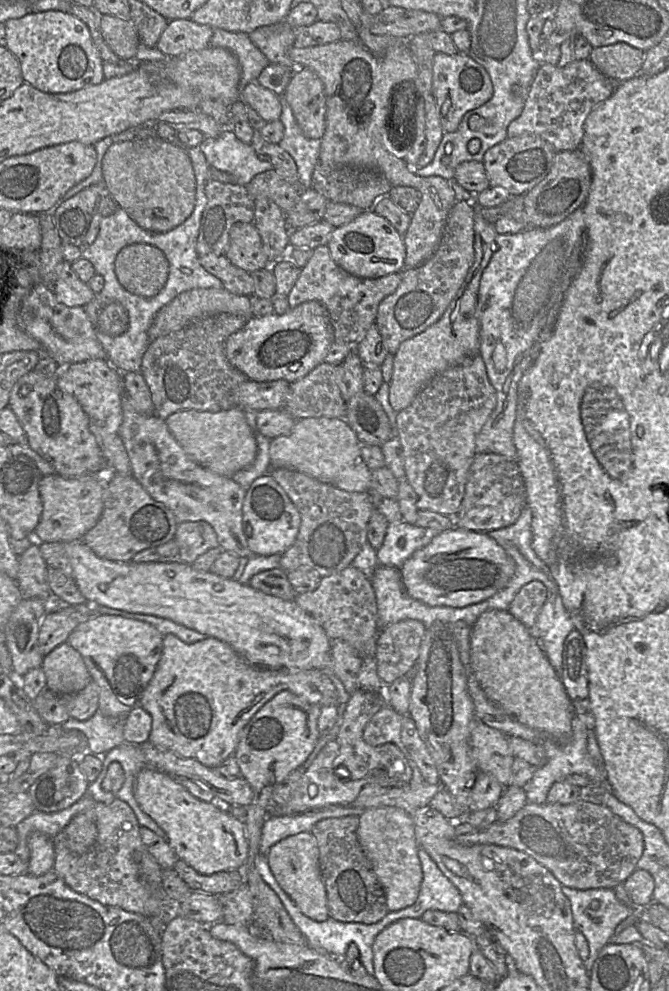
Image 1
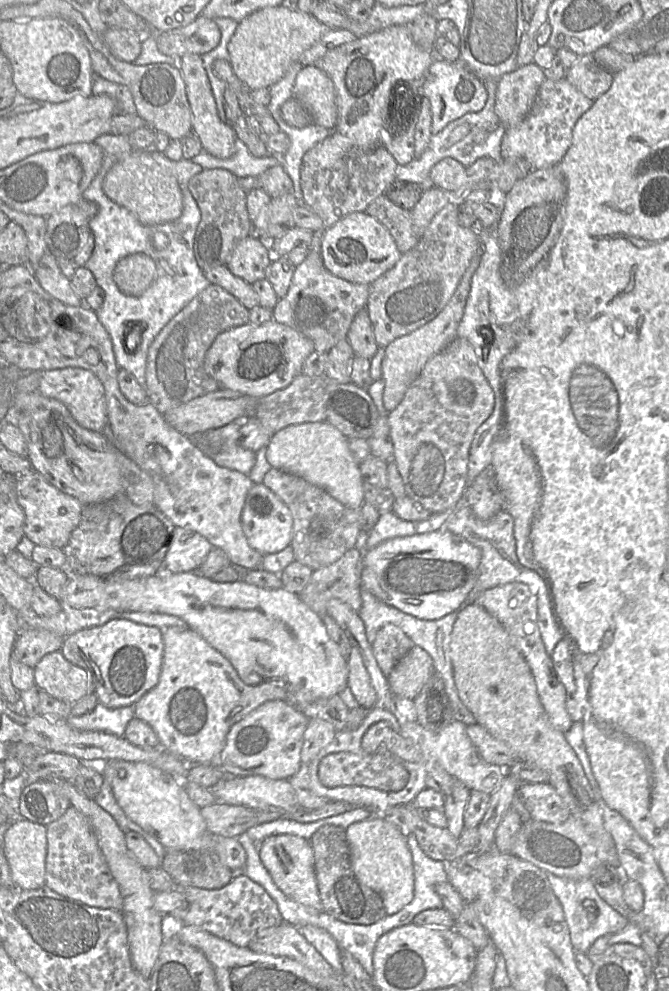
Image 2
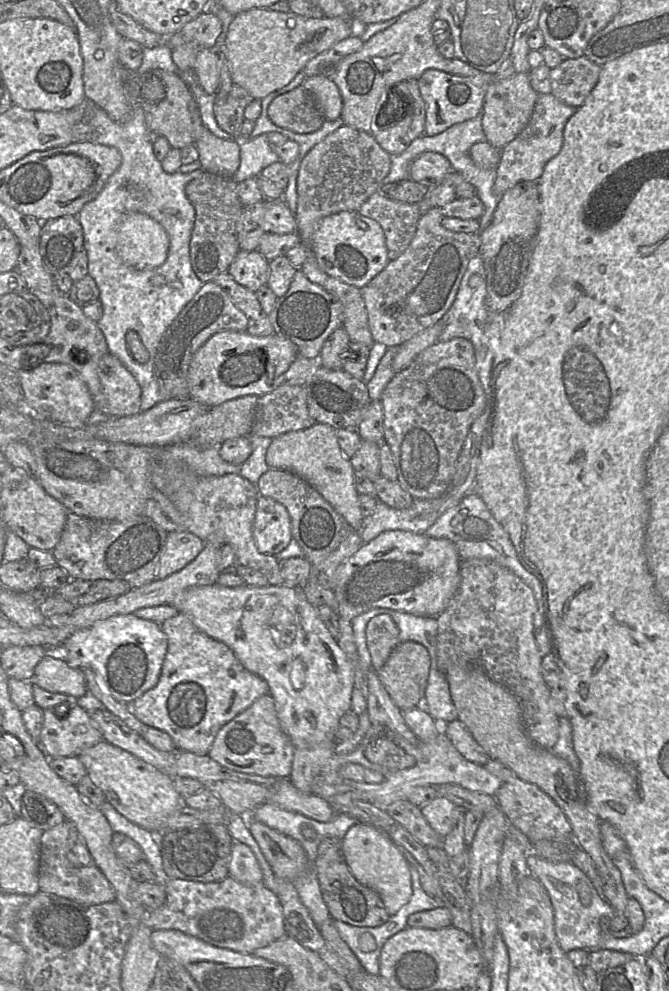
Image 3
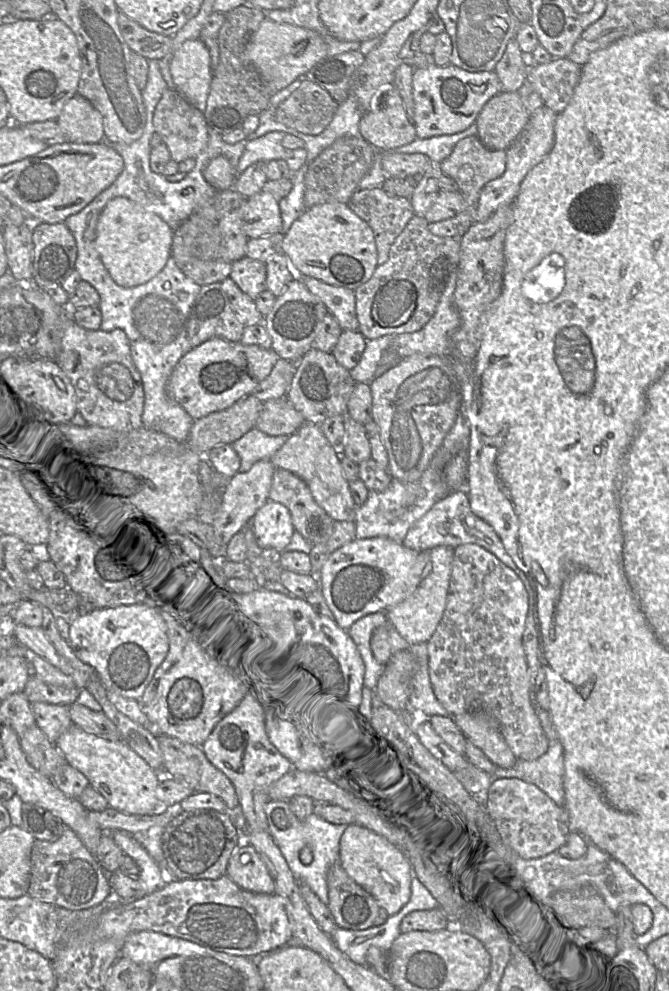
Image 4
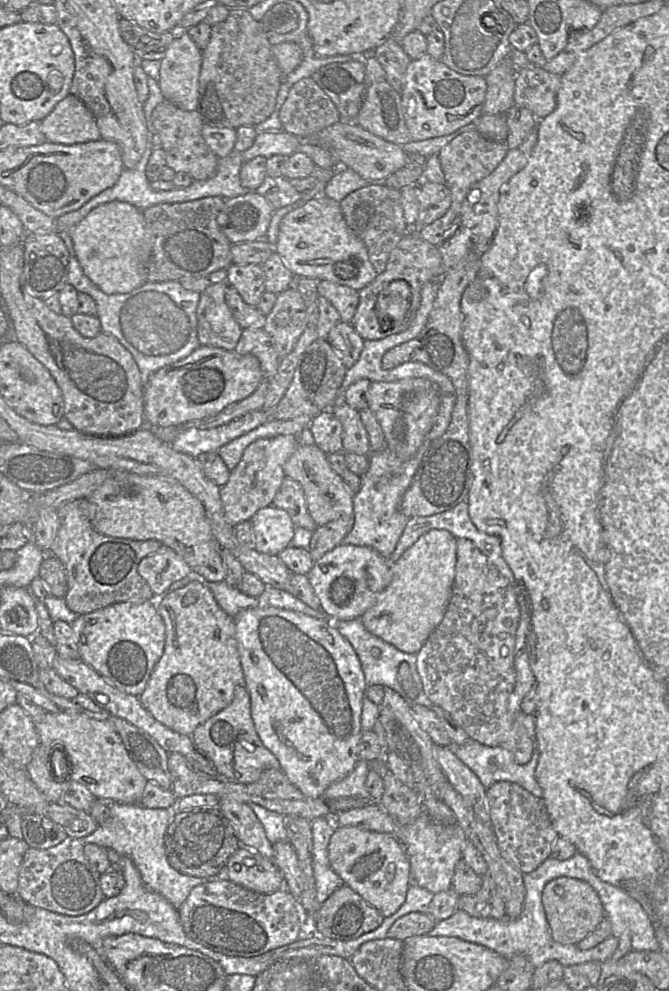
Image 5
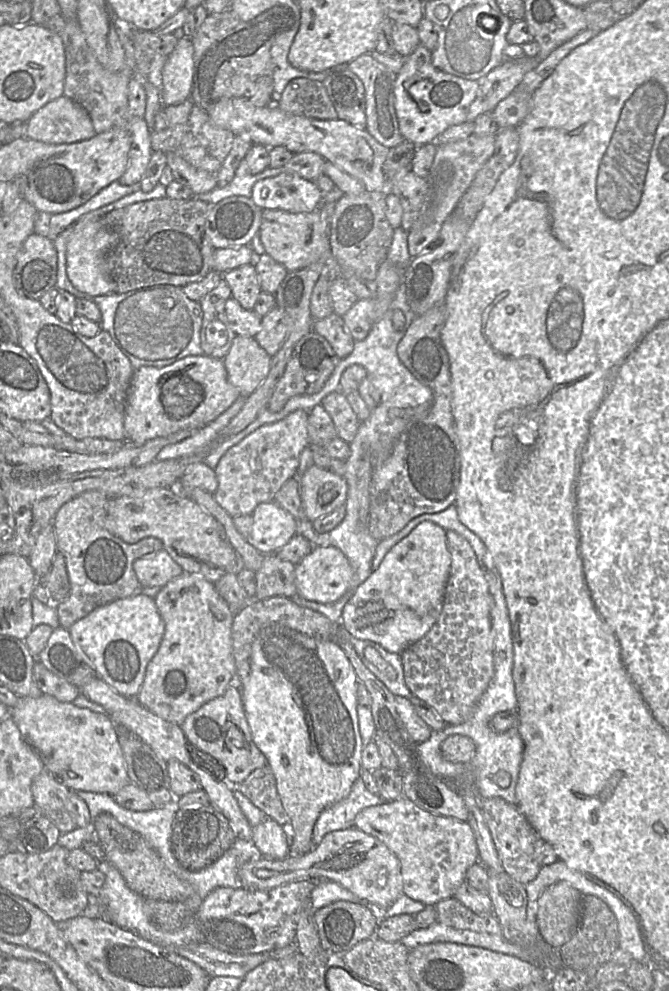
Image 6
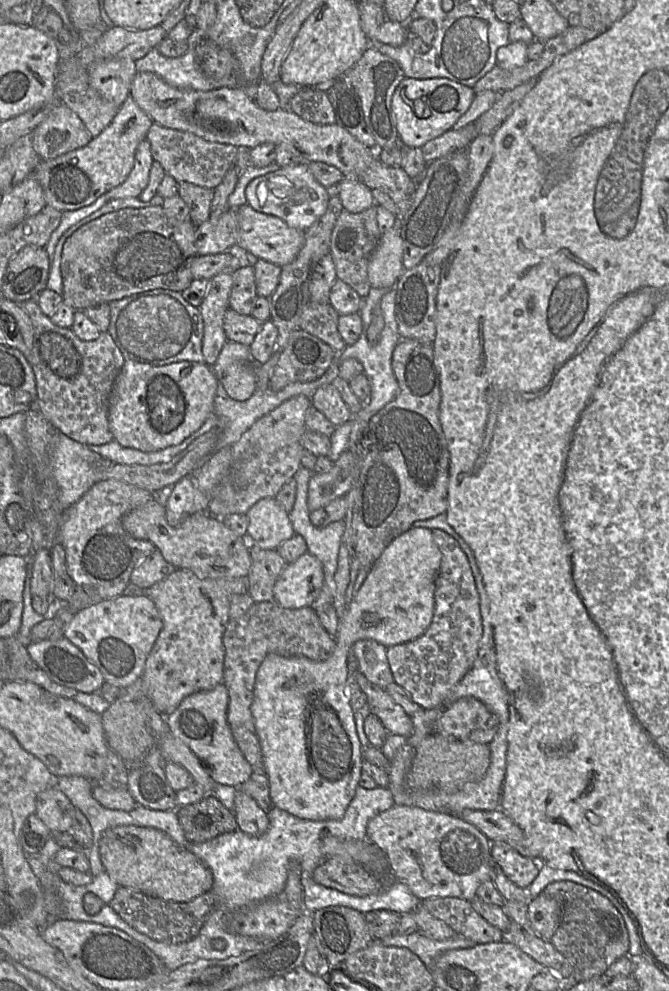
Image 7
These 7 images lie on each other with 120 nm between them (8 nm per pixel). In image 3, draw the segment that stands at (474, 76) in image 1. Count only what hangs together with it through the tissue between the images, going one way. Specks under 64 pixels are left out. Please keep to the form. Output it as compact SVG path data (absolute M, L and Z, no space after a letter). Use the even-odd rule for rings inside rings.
M427 69L417 80L425 102L424 135L437 135L452 125L474 118L482 110L487 87L478 79Z

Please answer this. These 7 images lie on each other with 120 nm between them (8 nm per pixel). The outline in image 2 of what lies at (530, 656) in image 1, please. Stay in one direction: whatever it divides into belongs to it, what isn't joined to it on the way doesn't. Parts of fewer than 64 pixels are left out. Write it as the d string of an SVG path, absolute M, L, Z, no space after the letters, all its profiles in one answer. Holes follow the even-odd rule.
M472 604L463 608L451 632L450 657L458 695L465 707L473 714L476 723L484 727L494 738L504 742L516 755L519 762L534 764L547 771L548 783L567 804L570 814L578 818L591 835L608 833L594 792L584 770L565 734L556 730L548 720L540 702L535 679L519 650L512 644L502 624L483 607Z

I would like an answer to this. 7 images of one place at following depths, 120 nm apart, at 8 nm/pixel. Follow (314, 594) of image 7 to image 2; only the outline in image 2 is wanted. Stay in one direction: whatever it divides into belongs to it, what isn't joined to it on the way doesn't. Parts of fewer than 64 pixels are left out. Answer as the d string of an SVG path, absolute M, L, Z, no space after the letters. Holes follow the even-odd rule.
M446 529L396 537L363 553L361 589L415 618L438 620L466 600L477 582L480 561L477 547ZM351 648L347 663L349 667L348 687L359 705L369 710L375 706L376 692L357 648Z

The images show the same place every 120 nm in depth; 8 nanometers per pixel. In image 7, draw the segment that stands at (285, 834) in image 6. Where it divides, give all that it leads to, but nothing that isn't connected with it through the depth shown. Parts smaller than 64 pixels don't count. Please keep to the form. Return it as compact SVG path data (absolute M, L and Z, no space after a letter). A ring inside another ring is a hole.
M241 788L237 789L234 813L240 830L252 836L262 836L269 829L268 813Z

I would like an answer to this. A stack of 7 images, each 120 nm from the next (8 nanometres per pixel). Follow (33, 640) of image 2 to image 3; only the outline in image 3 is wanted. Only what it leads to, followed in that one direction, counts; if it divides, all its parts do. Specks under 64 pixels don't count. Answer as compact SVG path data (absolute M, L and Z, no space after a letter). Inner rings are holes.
M40 645L4 648L1 654L1 667L8 678L32 680L36 665L51 649L56 648Z

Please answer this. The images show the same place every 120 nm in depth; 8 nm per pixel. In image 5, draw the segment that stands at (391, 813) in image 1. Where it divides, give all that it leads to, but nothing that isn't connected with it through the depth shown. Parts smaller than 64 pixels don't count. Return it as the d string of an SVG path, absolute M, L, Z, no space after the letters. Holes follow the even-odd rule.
M339 826L328 846L329 863L333 871L384 917L394 914L404 903L412 883L410 864L401 843L392 835L361 829L355 826Z

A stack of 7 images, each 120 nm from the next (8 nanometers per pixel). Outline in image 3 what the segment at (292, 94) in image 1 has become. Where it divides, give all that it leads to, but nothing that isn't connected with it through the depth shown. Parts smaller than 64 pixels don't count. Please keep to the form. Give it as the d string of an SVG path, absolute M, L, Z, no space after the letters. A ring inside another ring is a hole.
M325 76L306 77L301 84L314 97L325 120L336 120L342 111L342 98L337 85Z

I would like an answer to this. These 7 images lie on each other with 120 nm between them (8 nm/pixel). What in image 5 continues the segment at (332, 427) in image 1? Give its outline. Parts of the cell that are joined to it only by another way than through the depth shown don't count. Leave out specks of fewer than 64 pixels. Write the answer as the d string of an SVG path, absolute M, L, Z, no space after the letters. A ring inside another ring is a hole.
M315 444L298 445L283 467L285 477L298 482L303 489L307 509L317 526L353 515L353 495L329 465L327 454Z

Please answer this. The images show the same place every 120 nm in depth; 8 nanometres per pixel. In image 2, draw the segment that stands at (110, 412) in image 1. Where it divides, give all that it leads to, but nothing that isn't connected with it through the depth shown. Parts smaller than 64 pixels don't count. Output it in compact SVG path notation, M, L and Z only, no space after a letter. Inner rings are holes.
M67 367L41 371L37 391L45 397L62 402L77 423L88 430L102 433L109 424L104 386L100 379L90 370Z

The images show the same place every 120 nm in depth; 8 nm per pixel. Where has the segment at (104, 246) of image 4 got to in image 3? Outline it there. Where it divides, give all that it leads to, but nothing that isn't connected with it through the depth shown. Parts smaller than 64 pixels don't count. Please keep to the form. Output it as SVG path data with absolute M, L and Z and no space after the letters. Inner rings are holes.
M140 212L122 215L116 252L125 265L137 270L157 268L165 262L168 250L169 237L160 223Z

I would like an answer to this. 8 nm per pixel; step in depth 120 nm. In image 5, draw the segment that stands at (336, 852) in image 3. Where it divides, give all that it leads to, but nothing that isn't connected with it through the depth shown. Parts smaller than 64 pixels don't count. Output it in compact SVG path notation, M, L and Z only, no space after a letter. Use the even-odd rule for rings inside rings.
M348 885L339 886L320 906L313 918L313 932L349 941L378 928L384 916Z

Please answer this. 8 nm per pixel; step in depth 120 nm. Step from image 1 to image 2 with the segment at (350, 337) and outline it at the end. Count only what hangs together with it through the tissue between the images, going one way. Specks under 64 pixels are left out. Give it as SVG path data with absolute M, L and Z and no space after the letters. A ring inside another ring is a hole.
M308 251L306 259L295 267L287 294L272 309L272 317L276 322L287 325L312 340L316 352L327 353L340 340L347 338L355 315L366 307L368 295L369 284L352 283L333 275L324 266L321 252Z

